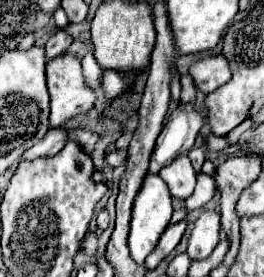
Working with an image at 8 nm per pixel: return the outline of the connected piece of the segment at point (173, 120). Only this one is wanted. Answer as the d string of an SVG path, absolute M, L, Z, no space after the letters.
M180 103L176 111L168 115L162 133L156 139L156 147L150 157L148 173L156 175L166 163L182 153L188 153L206 123L206 113L192 103Z

